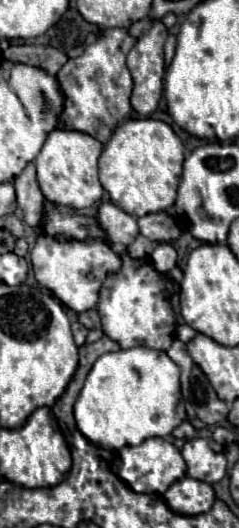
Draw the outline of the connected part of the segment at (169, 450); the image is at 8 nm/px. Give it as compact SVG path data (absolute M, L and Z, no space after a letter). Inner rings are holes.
M147 439L137 447L123 447L119 451L121 459L121 469L118 476L137 493L159 493L164 494L165 489L169 489L169 485L173 485L173 481L181 479L187 473L187 465L181 457L181 451L169 443L167 439Z

